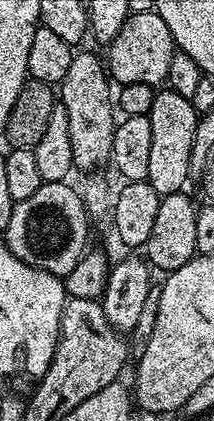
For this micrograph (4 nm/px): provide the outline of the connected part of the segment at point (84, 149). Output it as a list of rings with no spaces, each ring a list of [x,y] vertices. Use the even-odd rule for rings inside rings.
[[[83,51],[80,55],[79,52],[72,54],[69,73],[65,73],[57,95],[65,105],[65,113],[69,113],[69,141],[73,145],[73,161],[78,170],[91,171],[98,163],[106,164],[111,158],[117,111],[113,106],[113,87],[111,91],[110,86],[112,87],[112,84],[109,82],[109,72],[100,56],[98,59],[91,51]]]

